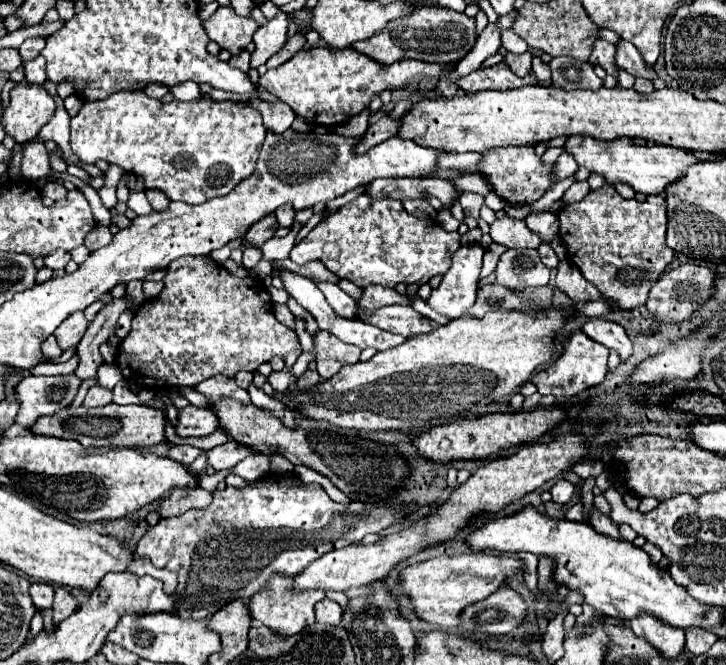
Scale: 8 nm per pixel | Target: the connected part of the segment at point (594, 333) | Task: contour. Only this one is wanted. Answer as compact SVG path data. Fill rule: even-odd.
M593 318L583 324L583 332L593 338L595 342L603 344L605 348L613 348L619 352L621 360L627 360L631 356L631 340L627 338L627 332L623 326L603 320L603 318Z

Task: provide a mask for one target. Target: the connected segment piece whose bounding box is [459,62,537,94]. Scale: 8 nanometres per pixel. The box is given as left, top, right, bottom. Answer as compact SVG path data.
M505 62L495 64L491 68L475 70L469 76L459 80L459 88L467 94L479 92L479 90L503 90L503 88L517 88L517 86L527 86L527 84L537 84L537 78L533 72L529 72L525 78L517 78Z

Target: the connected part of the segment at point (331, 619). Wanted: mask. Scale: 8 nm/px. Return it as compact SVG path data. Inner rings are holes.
M329 598L315 604L315 616L321 624L339 624L341 622L341 606Z

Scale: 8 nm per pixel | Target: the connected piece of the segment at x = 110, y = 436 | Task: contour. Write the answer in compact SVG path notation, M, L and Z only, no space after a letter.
M107 404L103 408L61 408L51 416L41 416L29 428L29 432L39 436L55 436L65 440L77 440L85 448L149 448L165 442L165 416L161 410L151 406L117 406Z

